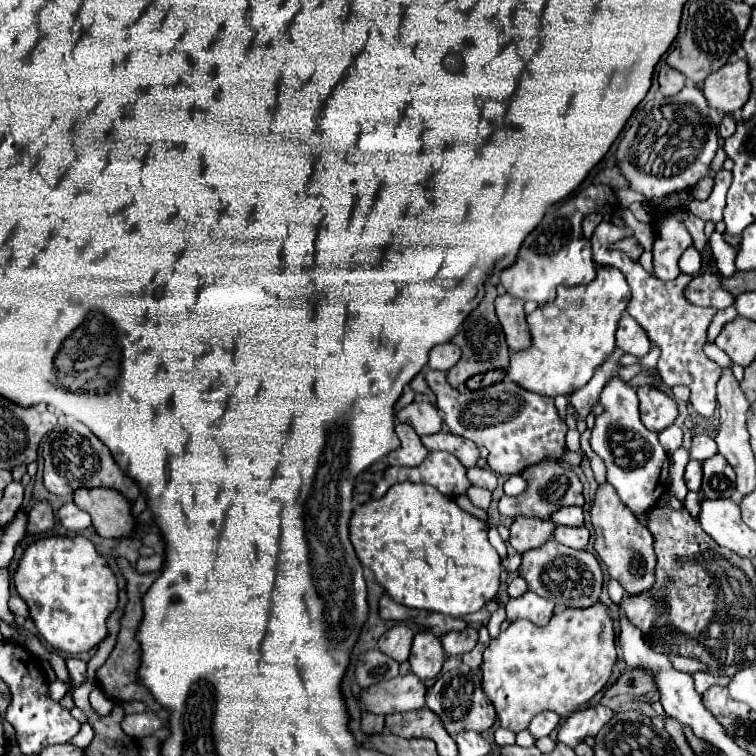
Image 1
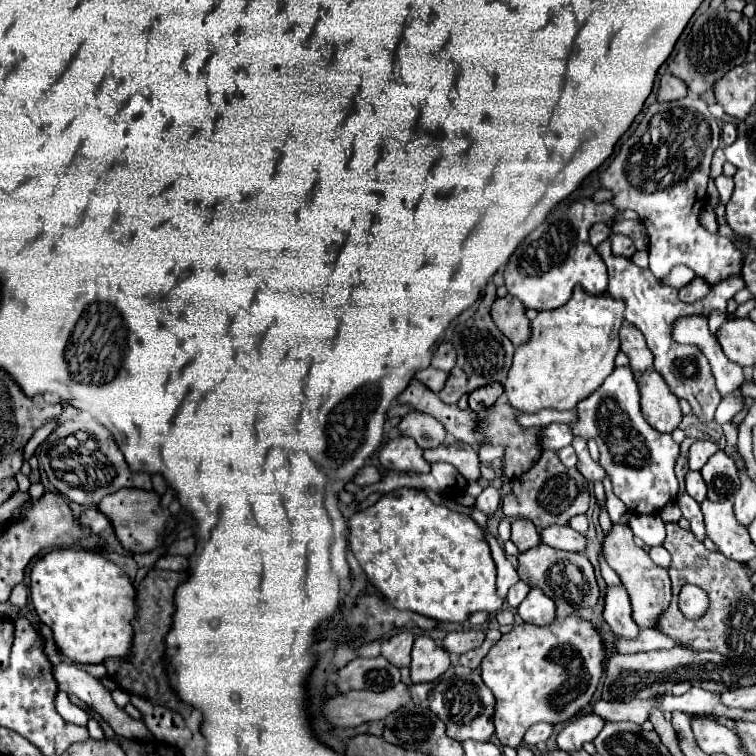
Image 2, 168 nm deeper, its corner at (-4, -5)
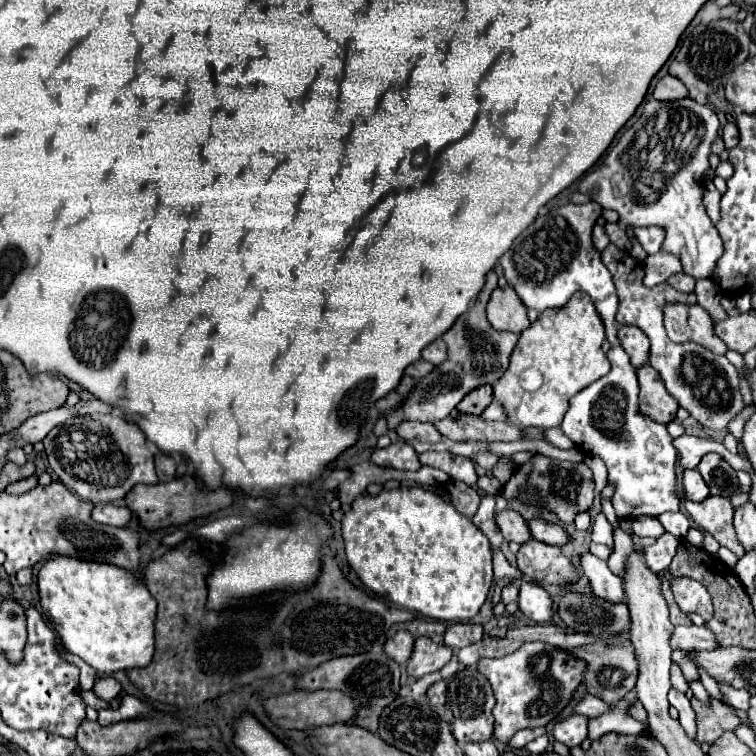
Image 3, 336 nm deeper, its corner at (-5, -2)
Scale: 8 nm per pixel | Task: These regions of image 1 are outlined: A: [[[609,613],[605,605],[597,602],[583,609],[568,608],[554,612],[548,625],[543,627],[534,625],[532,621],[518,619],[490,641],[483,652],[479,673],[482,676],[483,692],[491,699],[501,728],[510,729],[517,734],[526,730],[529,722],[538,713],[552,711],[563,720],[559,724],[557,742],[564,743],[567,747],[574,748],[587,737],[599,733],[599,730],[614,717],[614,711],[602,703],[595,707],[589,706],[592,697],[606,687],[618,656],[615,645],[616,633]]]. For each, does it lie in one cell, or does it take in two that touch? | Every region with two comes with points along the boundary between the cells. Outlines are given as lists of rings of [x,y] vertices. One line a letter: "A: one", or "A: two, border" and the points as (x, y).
A: two, border (588, 705), (575, 710), (562, 719)

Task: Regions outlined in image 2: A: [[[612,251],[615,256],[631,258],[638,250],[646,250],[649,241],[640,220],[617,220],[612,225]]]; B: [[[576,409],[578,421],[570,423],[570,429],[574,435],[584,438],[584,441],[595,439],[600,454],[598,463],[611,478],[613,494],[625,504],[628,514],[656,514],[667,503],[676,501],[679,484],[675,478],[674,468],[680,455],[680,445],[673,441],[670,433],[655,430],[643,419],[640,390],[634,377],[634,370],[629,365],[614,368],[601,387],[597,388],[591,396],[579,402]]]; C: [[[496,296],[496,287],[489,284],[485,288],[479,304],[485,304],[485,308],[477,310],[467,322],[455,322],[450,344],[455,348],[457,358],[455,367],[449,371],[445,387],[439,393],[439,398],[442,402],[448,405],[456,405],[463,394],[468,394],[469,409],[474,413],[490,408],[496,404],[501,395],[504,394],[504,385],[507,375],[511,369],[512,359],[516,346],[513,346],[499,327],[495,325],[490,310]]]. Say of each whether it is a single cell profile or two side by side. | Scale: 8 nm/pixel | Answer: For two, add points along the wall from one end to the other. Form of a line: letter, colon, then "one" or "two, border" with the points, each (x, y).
A: two, border (612, 233), (616, 232), (626, 235), (638, 249)
B: one
C: two, border (502, 384), (498, 381), (493, 381), (490, 384), (474, 389), (468, 394)

